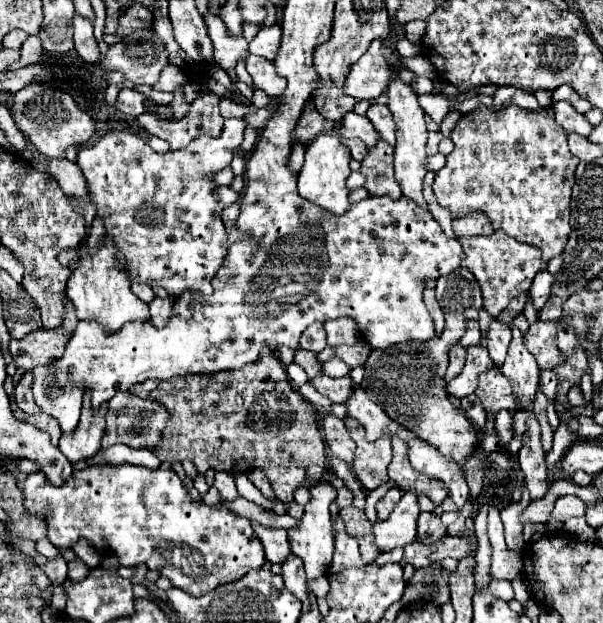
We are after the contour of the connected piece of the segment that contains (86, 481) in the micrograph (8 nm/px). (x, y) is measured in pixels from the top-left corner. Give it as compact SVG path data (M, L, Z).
M93 465L83 471L75 471L67 485L51 485L43 473L29 473L23 481L17 481L23 493L25 509L29 515L39 515L47 523L47 539L57 549L71 549L79 539L91 543L99 553L113 553L121 565L147 565L149 571L157 571L167 577L173 587L183 589L193 597L201 597L223 583L241 579L247 571L259 569L265 563L261 541L255 537L249 519L235 517L229 509L207 507L205 503L191 501L187 489L175 471L145 469L135 465L121 465L119 469L109 465Z

